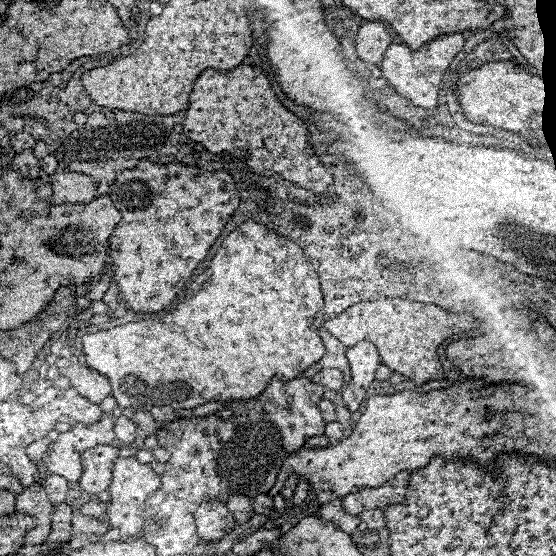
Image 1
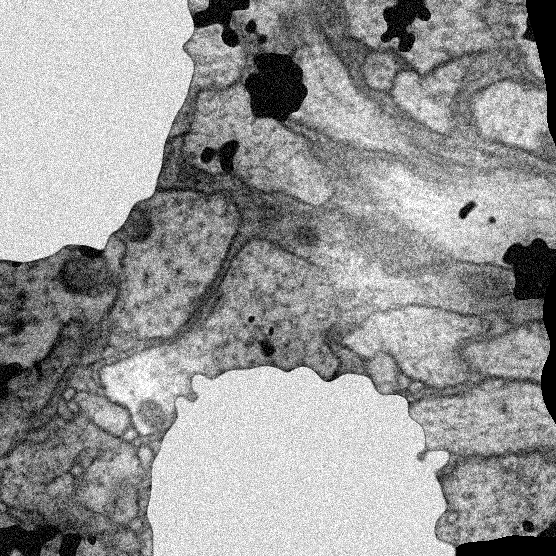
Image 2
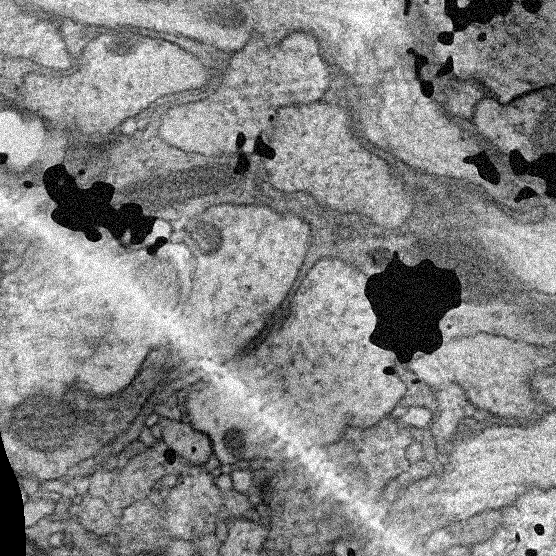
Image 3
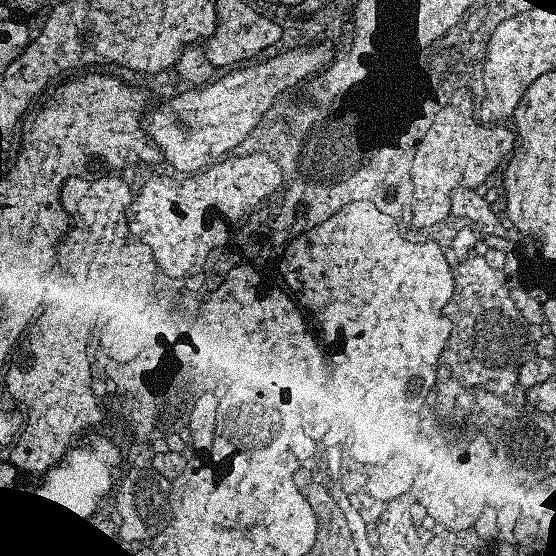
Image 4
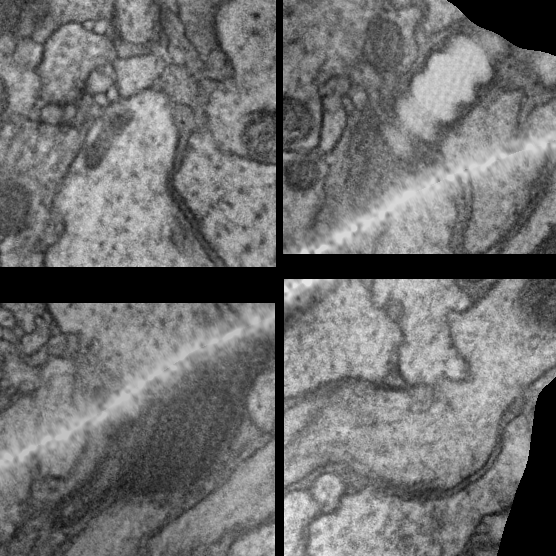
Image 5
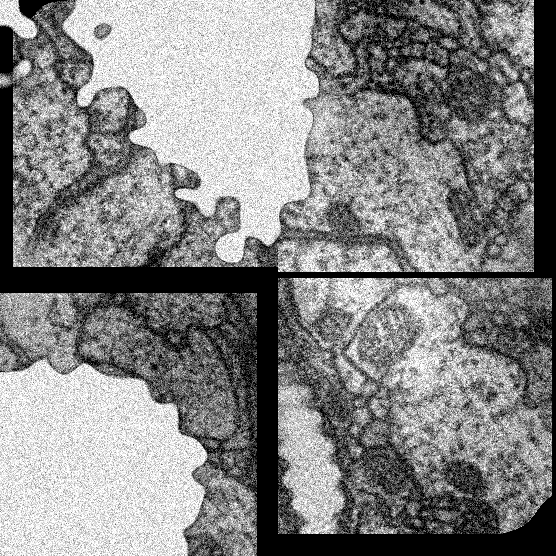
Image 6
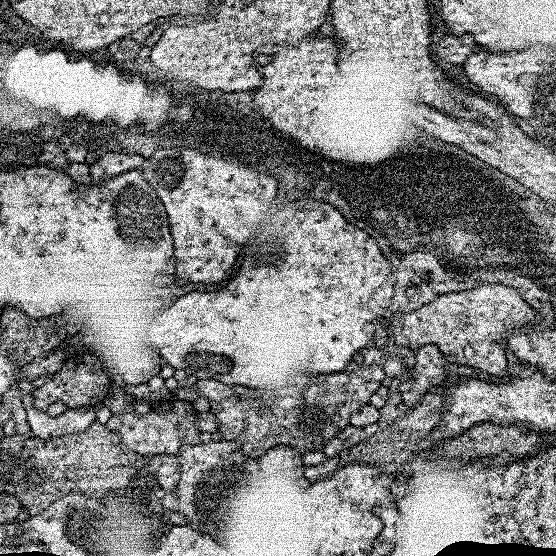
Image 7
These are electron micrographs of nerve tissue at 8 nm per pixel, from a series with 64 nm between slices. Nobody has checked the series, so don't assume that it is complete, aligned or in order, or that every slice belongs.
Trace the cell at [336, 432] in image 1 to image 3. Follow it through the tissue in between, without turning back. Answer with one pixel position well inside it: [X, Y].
[417, 472]

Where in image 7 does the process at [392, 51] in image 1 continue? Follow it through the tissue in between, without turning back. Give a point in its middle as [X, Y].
[515, 78]

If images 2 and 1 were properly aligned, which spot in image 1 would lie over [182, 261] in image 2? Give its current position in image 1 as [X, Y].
[176, 236]

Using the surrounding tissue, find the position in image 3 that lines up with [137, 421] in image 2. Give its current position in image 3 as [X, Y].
[219, 449]

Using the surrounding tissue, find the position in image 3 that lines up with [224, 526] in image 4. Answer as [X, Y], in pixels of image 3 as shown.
[77, 310]

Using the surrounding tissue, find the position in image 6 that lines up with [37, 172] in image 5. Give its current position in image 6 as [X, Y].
[481, 145]

